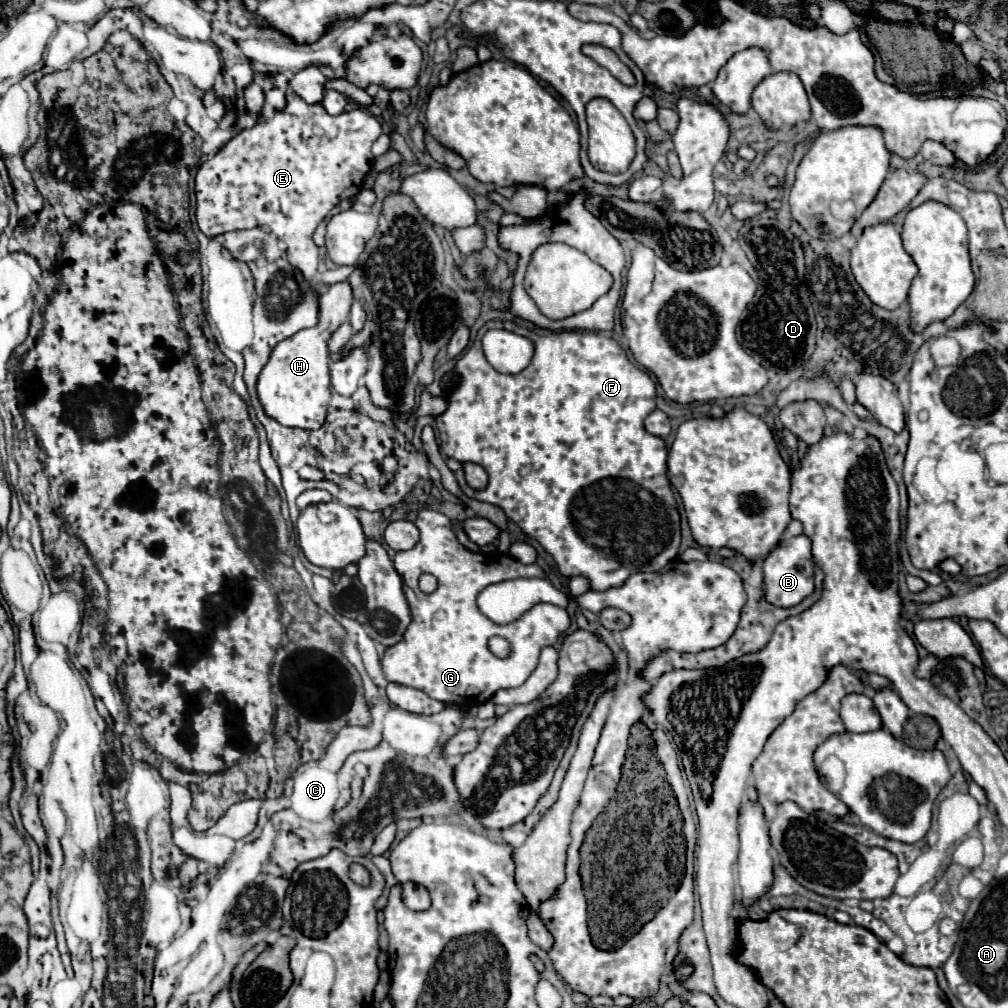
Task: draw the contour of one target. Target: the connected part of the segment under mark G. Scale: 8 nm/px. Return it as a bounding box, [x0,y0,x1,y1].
[382,508,570,710]

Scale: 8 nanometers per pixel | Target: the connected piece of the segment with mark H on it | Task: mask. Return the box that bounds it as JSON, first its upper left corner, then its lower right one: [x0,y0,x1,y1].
[258,282,352,430]

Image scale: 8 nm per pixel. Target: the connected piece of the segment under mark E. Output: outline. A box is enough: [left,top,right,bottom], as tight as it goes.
[196,92,382,286]

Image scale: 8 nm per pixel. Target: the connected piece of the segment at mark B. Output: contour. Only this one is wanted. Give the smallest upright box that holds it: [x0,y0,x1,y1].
[764,536,814,608]

